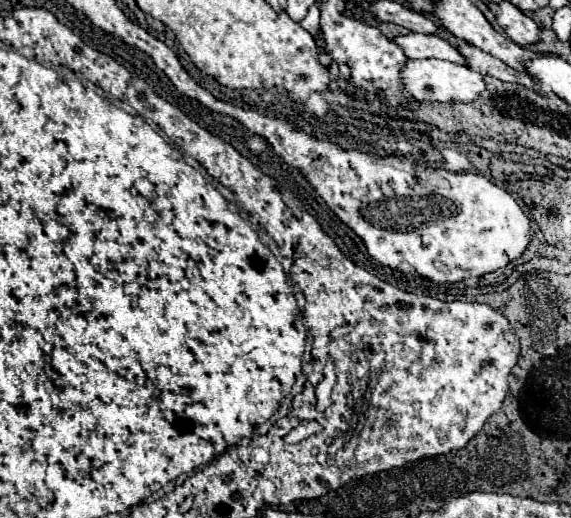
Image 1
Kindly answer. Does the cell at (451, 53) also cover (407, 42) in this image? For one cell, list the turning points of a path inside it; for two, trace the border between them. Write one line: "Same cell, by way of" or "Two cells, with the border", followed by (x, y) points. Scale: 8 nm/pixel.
Same cell, by way of (429, 43)

